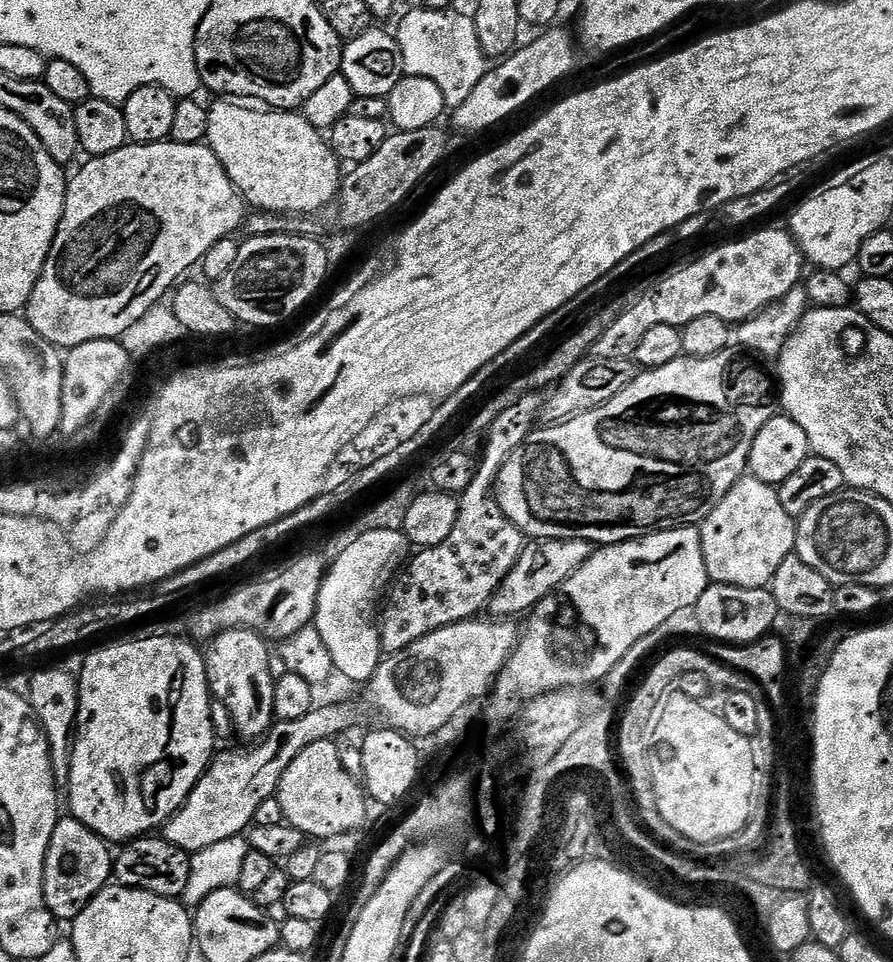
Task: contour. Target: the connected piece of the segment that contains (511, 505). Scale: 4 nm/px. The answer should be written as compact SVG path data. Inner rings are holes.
M729 346L725 352L710 358L694 358L689 356L670 362L666 366L649 368L641 371L610 402L598 406L589 412L580 412L568 420L553 423L552 428L540 428L529 432L527 440L522 447L515 448L506 458L496 476L496 501L498 506L510 518L512 525L523 532L525 537L537 540L586 540L593 546L605 544L624 544L628 540L639 540L652 532L665 532L671 528L687 528L699 526L712 513L714 506L726 498L726 494L745 475L750 458L750 450L754 446L754 438L758 438L758 430L770 422L772 416L778 412L778 392L774 387L774 380L767 376L754 361L747 351L737 350Z

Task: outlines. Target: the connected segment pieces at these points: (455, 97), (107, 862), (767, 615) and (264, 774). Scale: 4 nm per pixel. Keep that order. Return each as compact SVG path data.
M408 10L405 13L400 20L400 29L394 32L402 50L405 73L418 78L430 78L430 82L442 90L442 98L449 109L462 106L490 68L478 40L475 19L471 15L459 16L455 10Z
M62 818L56 824L54 838L50 838L50 850L46 854L44 863L44 897L46 906L52 911L53 916L60 922L71 922L86 910L86 906L102 889L109 887L114 876L114 852L97 832L85 826L82 821L75 818Z
M709 583L708 589L702 594L702 598L696 603L694 609L696 620L700 628L709 636L709 641L723 642L726 644L753 644L756 640L762 640L773 631L778 617L776 600L768 588L739 588L729 584Z
M340 700L337 704L317 703L309 712L302 714L302 718L273 723L267 735L257 743L261 743L257 748L249 752L221 751L213 755L211 764L189 794L188 801L164 825L163 839L183 852L195 854L241 835L253 823L251 820L264 800L277 795L282 774L286 774L290 762L294 762L306 746L323 740L336 740L343 732L358 727L363 720L363 710L348 700Z

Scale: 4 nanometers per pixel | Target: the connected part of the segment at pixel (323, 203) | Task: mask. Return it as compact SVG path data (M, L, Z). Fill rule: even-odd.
M228 98L216 103L220 104L208 108L206 143L218 162L222 162L237 192L253 209L315 213L322 212L337 199L341 161L337 160L331 143L320 137L321 129L315 128L303 114L296 110L261 110Z

